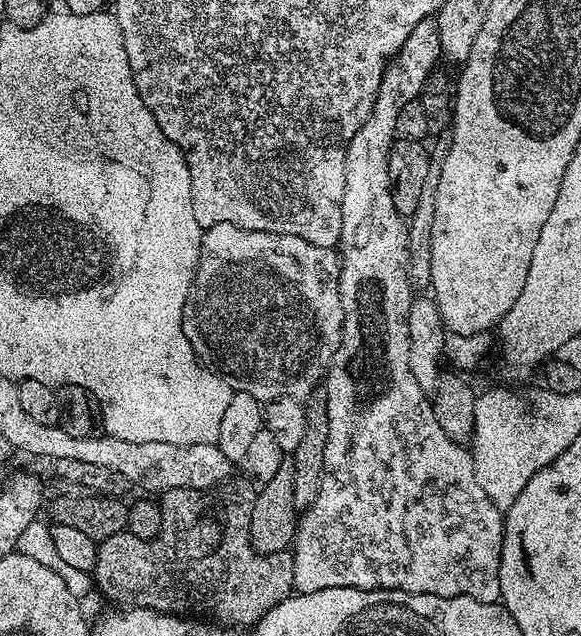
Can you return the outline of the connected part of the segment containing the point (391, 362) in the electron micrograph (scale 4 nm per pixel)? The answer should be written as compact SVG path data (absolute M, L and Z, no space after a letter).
M430 17L430 18L428 18L428 19L424 19L424 20L423 20L423 21L419 21L419 25L415 25L415 29L411 29L411 33L410 33L410 34L409 34L409 35L408 35L408 37L406 37L406 39L405 39L405 40L404 40L404 41L403 41L403 45L402 45L402 46L401 46L401 47L400 47L400 48L399 48L399 50L397 50L397 54L396 54L396 55L394 55L394 56L393 56L393 58L392 58L392 60L391 60L391 62L390 62L390 63L389 63L389 64L388 64L388 66L386 66L386 69L385 69L385 71L384 71L384 72L383 72L383 73L382 73L382 74L381 74L381 84L380 84L380 85L379 85L379 93L378 93L378 94L377 94L377 96L376 96L376 97L375 97L375 105L374 105L374 106L373 106L373 108L372 108L372 109L371 109L371 117L367 117L367 121L363 121L363 129L359 129L359 133L355 133L355 137L351 137L351 141L350 141L350 142L349 142L349 144L348 144L348 145L347 145L347 149L346 149L346 150L345 150L345 168L346 168L346 169L347 169L347 185L343 185L343 229L342 229L342 230L341 230L341 241L340 241L340 244L339 244L339 254L340 254L340 257L341 257L341 272L340 272L340 273L339 273L339 297L340 297L340 298L341 298L341 300L342 300L342 301L343 301L343 313L344 313L344 314L345 314L345 316L344 316L344 317L343 317L343 327L342 327L342 329L341 329L341 344L340 344L340 345L339 345L339 349L338 349L338 350L337 350L337 351L336 351L336 352L335 352L335 354L333 354L333 360L332 360L332 361L331 361L331 365L330 365L330 366L329 366L329 370L328 370L328 372L327 372L327 374L326 374L326 376L325 376L325 378L324 378L324 380L323 380L323 390L324 390L324 392L325 392L325 396L326 396L326 397L327 397L327 449L326 449L326 450L325 450L325 452L324 452L324 453L323 453L323 469L324 469L324 470L325 470L325 472L324 472L324 473L322 473L322 474L321 474L321 480L320 480L320 481L319 481L319 491L318 491L318 492L317 492L317 493L315 493L315 501L311 501L311 505L310 505L310 506L309 506L309 507L306 507L306 508L304 508L304 510L302 510L302 511L301 511L301 512L300 512L300 515L299 515L299 518L298 518L298 521L297 521L297 534L296 534L296 535L294 535L294 536L293 536L293 546L292 546L292 548L291 548L291 550L292 550L292 553L293 553L293 564L294 564L294 565L295 565L295 581L294 581L294 582L293 582L293 590L294 590L294 592L297 592L297 593L319 593L319 589L335 589L335 588L336 588L336 587L354 587L354 588L355 588L355 589L363 589L363 590L364 590L364 591L406 591L406 592L407 592L407 593L411 593L411 594L412 594L412 595L438 595L438 596L439 596L439 597L455 597L455 596L456 596L456 595L469 595L469 596L471 596L471 598L472 598L472 599L474 599L474 600L475 600L475 601L483 601L483 602L484 602L484 603L495 603L495 602L498 602L498 600L500 600L500 597L501 597L501 590L500 590L500 589L499 589L499 561L500 561L500 560L501 560L501 542L502 542L502 541L503 541L503 533L504 533L504 532L505 532L505 521L504 521L504 518L503 518L503 511L502 511L502 508L500 508L500 507L497 507L497 506L496 506L496 505L495 505L495 504L493 504L493 502L492 502L492 501L491 501L491 499L490 499L490 498L489 498L489 497L487 497L487 493L483 493L483 489L482 489L482 488L481 488L481 486L480 486L480 485L479 485L479 480L478 480L478 479L476 479L476 478L475 478L475 465L474 465L474 464L473 464L473 457L472 457L472 454L470 454L470 452L469 452L469 451L468 451L468 450L466 450L466 448L465 448L465 447L464 447L464 446L462 446L462 444L460 444L460 443L456 443L456 442L455 442L455 441L451 441L451 437L447 437L447 433L443 433L443 429L442 429L442 428L441 428L441 426L439 426L439 421L435 421L435 413L434 413L434 412L433 412L433 405L432 405L432 402L431 402L431 401L430 401L430 398L429 398L429 397L428 397L428 396L427 396L427 393L426 393L426 392L425 392L425 391L423 391L423 390L421 390L421 389L419 389L419 384L417 384L417 383L416 383L416 382L415 382L415 377L414 377L414 375L413 375L413 374L412 374L412 373L411 373L411 369L410 369L410 368L409 368L409 366L408 366L408 365L407 365L407 353L408 353L408 352L409 352L409 330L408 330L408 329L407 329L407 321L406 321L406 320L405 320L405 314L407 314L407 313L408 313L408 312L409 312L409 305L410 305L410 303L412 303L412 302L413 302L413 300L414 300L414 298L415 298L415 291L414 291L414 288L412 288L412 287L410 287L410 286L409 286L409 274L408 274L408 273L407 273L407 265L408 265L408 264L409 264L409 224L408 224L408 222L407 222L407 219L406 219L406 216L404 216L404 215L400 215L400 214L399 214L399 213L398 213L398 212L397 212L397 210L396 210L396 209L395 209L395 201L391 201L391 193L390 193L390 192L389 192L389 178L388 178L388 177L387 177L387 161L388 161L388 160L389 160L389 150L391 150L391 148L392 148L392 147L393 147L393 145L394 145L394 142L395 142L395 136L396 136L396 134L397 134L397 130L396 130L396 129L395 129L395 121L399 121L399 113L400 113L400 112L401 112L401 110L403 110L403 108L405 108L405 107L407 107L407 106L410 106L410 104L412 104L412 103L413 103L413 102L414 102L414 100L416 100L416 99L417 99L417 98L418 98L418 96L420 96L420 93L421 93L421 90L422 90L422 89L423 89L423 85L424 85L424 84L425 84L425 82L426 82L426 81L427 81L427 79L428 79L428 77L429 77L429 75L430 75L430 74L432 74L432 72L433 72L433 71L435 71L435 70L438 70L438 67L439 67L439 64L440 64L440 63L437 63L437 62L439 62L439 61L440 61L440 62L442 62L442 59L443 59L443 56L442 56L442 54L441 54L441 42L440 42L440 41L439 41L439 29L438 29L438 28L437 28L437 21L436 21L436 18L433 18L433 17Z

